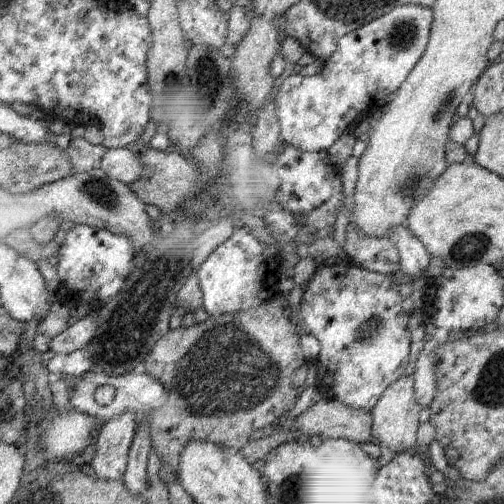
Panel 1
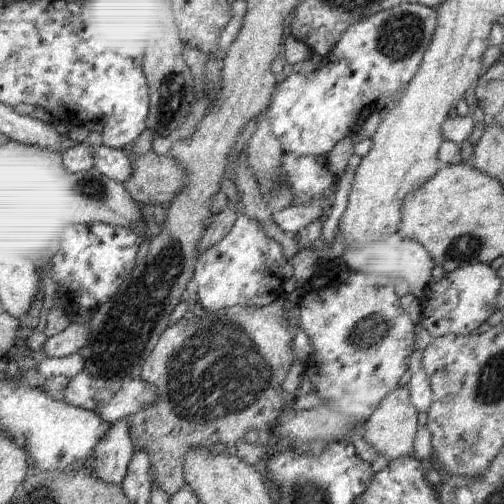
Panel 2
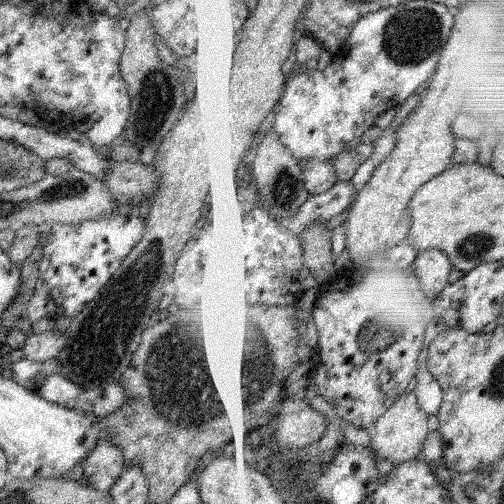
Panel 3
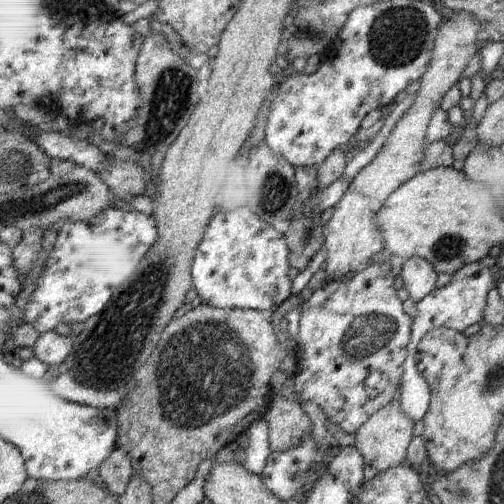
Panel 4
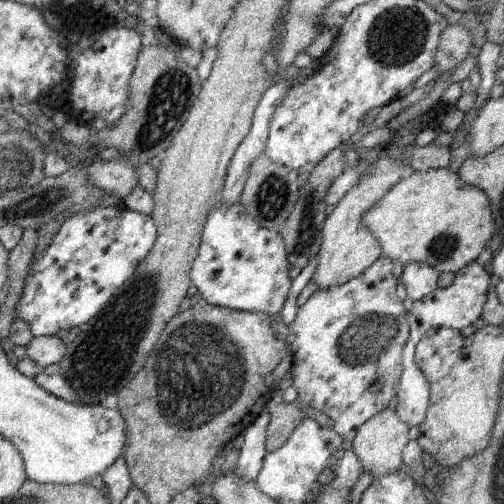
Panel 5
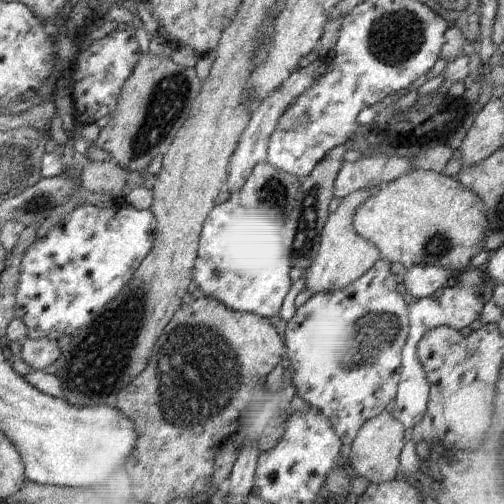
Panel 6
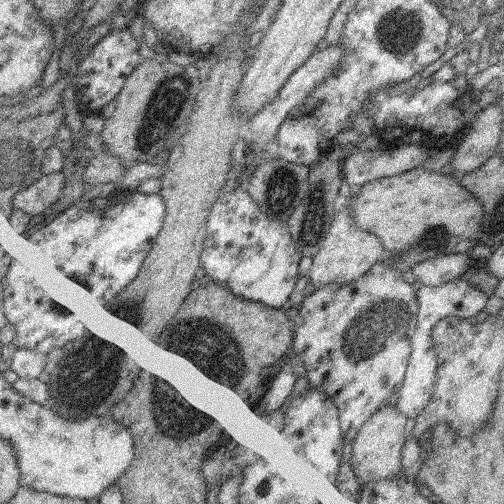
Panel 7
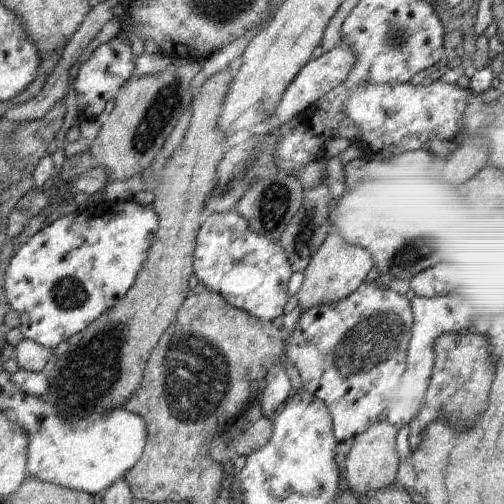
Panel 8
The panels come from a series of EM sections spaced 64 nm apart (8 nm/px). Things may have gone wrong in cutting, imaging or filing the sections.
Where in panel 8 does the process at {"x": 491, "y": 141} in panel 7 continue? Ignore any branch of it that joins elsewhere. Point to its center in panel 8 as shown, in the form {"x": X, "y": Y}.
{"x": 470, "y": 158}

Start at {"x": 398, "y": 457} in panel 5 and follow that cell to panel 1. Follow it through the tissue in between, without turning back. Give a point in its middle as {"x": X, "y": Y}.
{"x": 395, "y": 420}

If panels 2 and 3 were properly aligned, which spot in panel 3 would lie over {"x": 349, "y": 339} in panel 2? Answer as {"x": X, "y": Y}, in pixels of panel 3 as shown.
{"x": 361, "y": 338}

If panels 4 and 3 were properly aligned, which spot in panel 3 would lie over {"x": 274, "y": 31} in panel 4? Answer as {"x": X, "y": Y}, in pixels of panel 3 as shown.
{"x": 285, "y": 30}

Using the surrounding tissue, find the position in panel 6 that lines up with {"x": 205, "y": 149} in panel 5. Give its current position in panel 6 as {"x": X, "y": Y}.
{"x": 205, "y": 149}

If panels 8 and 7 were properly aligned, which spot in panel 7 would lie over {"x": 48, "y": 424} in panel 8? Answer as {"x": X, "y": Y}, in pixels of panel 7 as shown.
{"x": 43, "y": 432}

